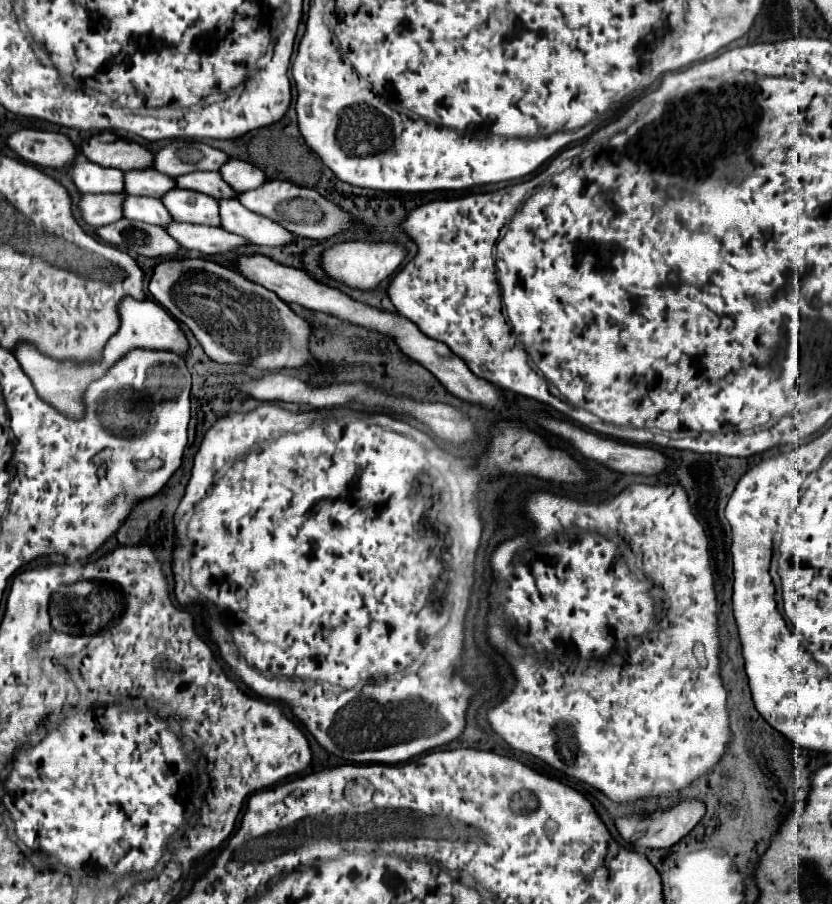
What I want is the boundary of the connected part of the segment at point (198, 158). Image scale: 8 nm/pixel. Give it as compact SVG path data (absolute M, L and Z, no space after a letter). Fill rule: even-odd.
M177 140L155 154L155 170L177 178L199 170L219 170L219 166L227 160L229 156L223 150L211 148L197 140Z

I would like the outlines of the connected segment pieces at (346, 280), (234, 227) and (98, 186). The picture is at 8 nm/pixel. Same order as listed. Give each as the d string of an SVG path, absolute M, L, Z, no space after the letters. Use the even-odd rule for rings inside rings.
M343 242L323 254L321 266L325 268L325 272L331 278L335 278L347 286L361 288L361 290L373 290L379 282L383 282L387 276L391 276L397 270L397 266L403 262L405 254L407 254L407 250L403 246L389 244L389 242Z
M219 200L223 230L239 234L257 246L289 246L297 236L271 218L247 210L239 200Z
M81 156L71 168L73 182L83 194L113 194L123 192L123 172L117 168L103 168Z

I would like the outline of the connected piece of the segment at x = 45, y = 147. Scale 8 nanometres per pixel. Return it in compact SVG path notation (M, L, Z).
M23 128L7 138L7 144L27 162L43 168L65 168L77 160L75 144L59 132Z

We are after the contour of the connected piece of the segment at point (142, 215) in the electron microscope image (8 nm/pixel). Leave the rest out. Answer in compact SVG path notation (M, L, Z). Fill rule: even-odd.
M127 194L127 200L123 204L123 214L129 220L139 220L139 222L147 222L163 228L167 228L167 222L173 222L163 202L159 198L147 198L147 196Z

